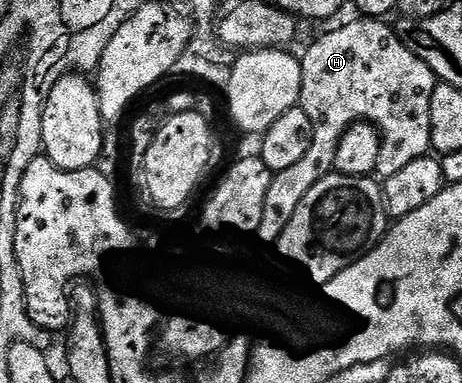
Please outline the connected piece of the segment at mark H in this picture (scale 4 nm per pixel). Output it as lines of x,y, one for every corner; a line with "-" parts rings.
360,17
357,23
348,23
345,27
340,27
337,31
332,31
329,35
324,35
305,55
300,59
300,68
302,69
302,89
300,90
299,107
306,113
306,117
310,117
310,121
314,125
314,141
310,145
310,153
306,153
306,157
302,157
302,161
298,161
298,165
293,165
291,169
278,171
273,174
272,184
270,185
270,193
266,193
266,205
262,205
262,225
258,225
255,238
260,239
260,243
268,249
275,248
276,243
282,237
282,233
286,229
286,225
290,225
290,217
294,217
294,212
298,210
298,205
302,205
302,201
310,189
314,189
314,185
318,185
320,181
325,179
327,175
333,174
336,165
336,150
340,145
340,139
343,138
348,128
355,123
370,123
377,131
380,132
380,160
376,166
379,178
381,180
394,177
394,173
399,173
406,165
410,165
412,161
418,161
425,158
432,151
432,138
430,137
430,97
434,97
434,89
437,85
437,77
430,69
430,65
426,65
426,61
418,61
418,57
414,57
414,53
410,53
410,49
406,49
406,45
402,45
402,41
396,36
395,26
389,25
387,22
381,21
376,17

